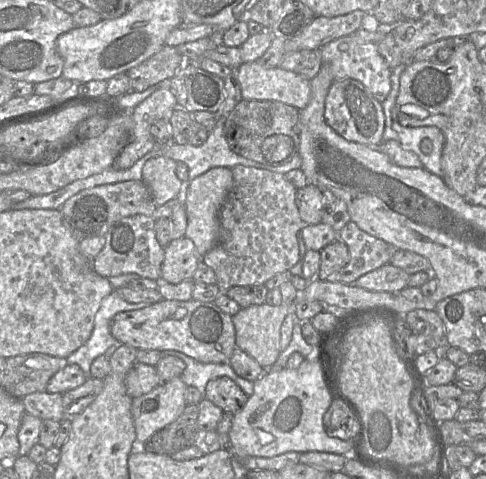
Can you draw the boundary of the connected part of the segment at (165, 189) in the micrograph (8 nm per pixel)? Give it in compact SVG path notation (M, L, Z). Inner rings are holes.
M164 155L153 157L144 164L142 181L149 188L157 206L177 198L182 184L176 175L176 161Z

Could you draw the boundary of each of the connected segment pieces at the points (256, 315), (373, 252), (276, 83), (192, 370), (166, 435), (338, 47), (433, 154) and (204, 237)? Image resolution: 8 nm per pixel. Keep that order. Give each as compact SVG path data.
M265 302L261 305L251 305L249 307L241 308L237 314L231 316L235 328L236 347L240 348L255 359L266 370L279 371L274 370L273 365L280 354L281 326L286 315L291 311L293 311L293 304L285 303L281 303L278 306L273 306Z
M352 220L341 229L338 238L347 245L350 260L345 267L328 276L330 282L353 283L362 275L389 263L398 250L394 245L361 230Z
M254 61L241 64L237 70L243 99L274 100L298 110L311 99L310 81L279 66L267 68Z
M176 350L161 351L161 357L169 355L177 356L184 361L186 366L181 379L187 386L196 387L202 394L202 399L205 398L207 383L220 376L231 378L248 396L254 392L254 382L240 377L229 363L204 363Z
M197 404L186 405L173 422L153 433L144 443L145 451L171 456L195 444L199 408Z
M354 34L335 39L321 48L322 64L328 64L333 80L351 78L361 82L382 103L391 90L391 71L375 43Z
M395 107L391 117L392 127L399 136L402 148L414 152L424 169L442 178L441 157L445 144L442 131L435 126L402 126L397 120Z
M214 167L196 177L190 183L185 209L187 214L187 227L185 236L195 244L200 261L202 257L220 242L219 211L233 186L231 168Z

